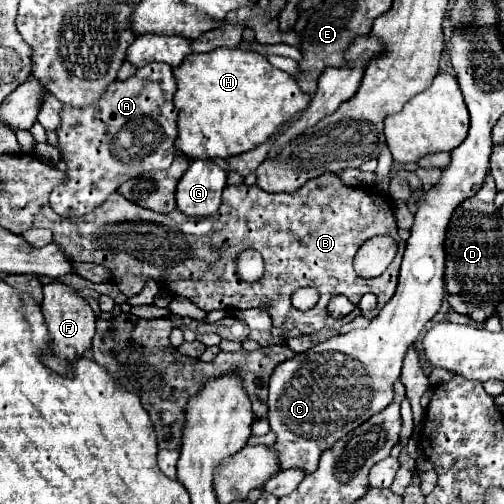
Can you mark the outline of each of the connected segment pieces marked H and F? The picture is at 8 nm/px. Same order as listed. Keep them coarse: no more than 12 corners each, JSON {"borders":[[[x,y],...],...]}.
{"borders":[[[240,48],[174,68],[174,146],[226,160],[312,100]],[[44,286],[42,314],[52,354],[44,364],[68,374],[86,354],[96,316],[74,288]]]}

